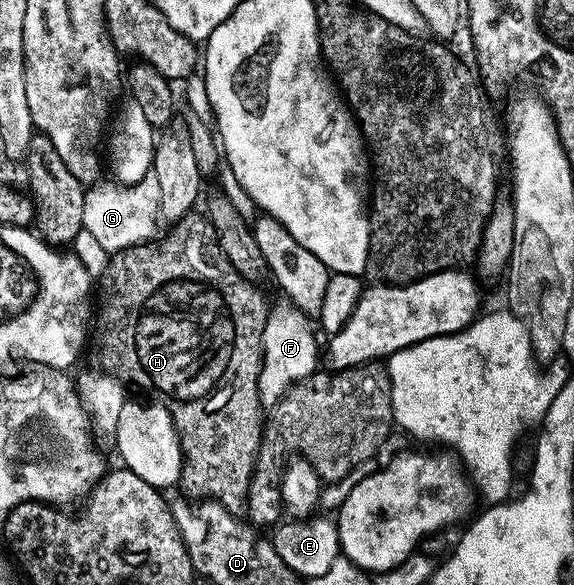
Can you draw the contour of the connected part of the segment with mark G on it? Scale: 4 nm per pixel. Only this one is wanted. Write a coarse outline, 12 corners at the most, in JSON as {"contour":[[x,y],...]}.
{"contour":[[159,179],[132,191],[90,188],[84,232],[106,254],[148,242]]}

